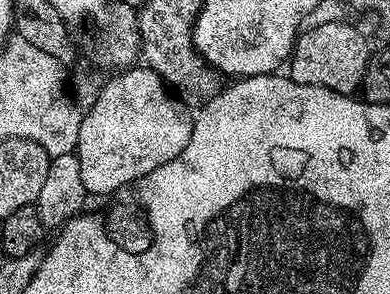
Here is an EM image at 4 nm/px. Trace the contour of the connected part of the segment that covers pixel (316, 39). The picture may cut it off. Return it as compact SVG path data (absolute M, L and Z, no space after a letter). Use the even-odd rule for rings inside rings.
M346 19L325 22L325 26L313 26L313 30L299 33L289 57L289 75L292 80L344 94L354 93L362 85L373 52L367 49L366 38L347 23Z

